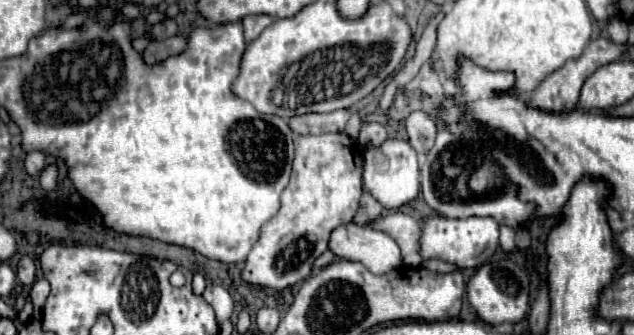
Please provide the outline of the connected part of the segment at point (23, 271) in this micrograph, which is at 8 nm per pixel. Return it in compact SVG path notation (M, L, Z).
M22 257L18 261L18 271L16 271L16 277L22 285L32 285L34 279L36 279L36 265L30 257Z

